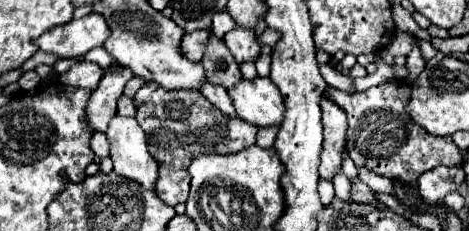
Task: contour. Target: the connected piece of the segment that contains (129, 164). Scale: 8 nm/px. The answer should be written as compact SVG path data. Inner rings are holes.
M115 114L105 134L111 144L109 156L113 160L115 172L153 190L159 166L151 158L147 150L147 138L143 130L137 126L135 118Z

